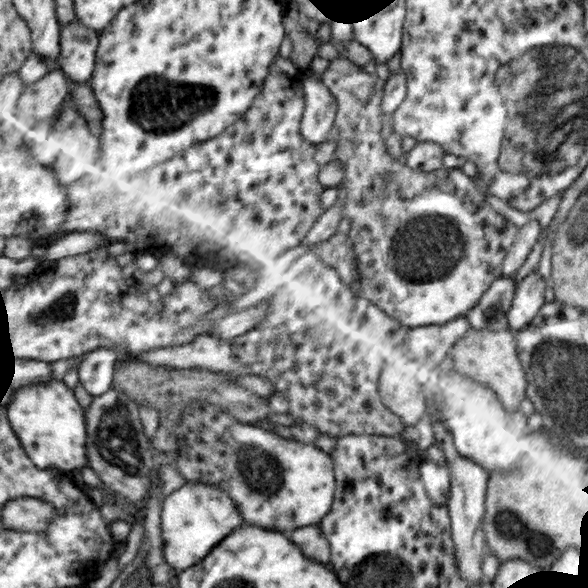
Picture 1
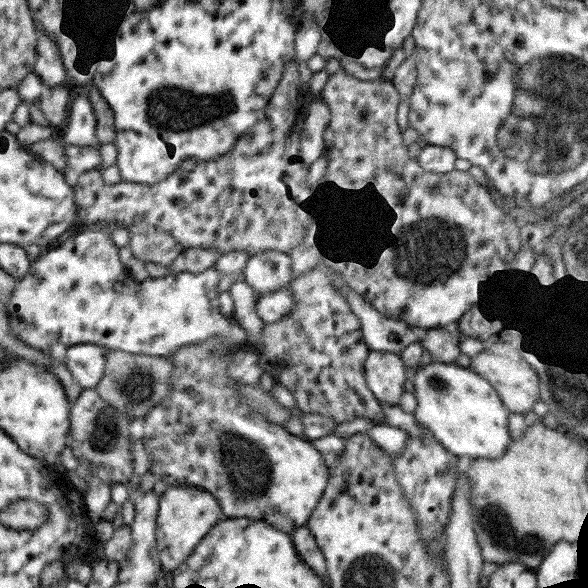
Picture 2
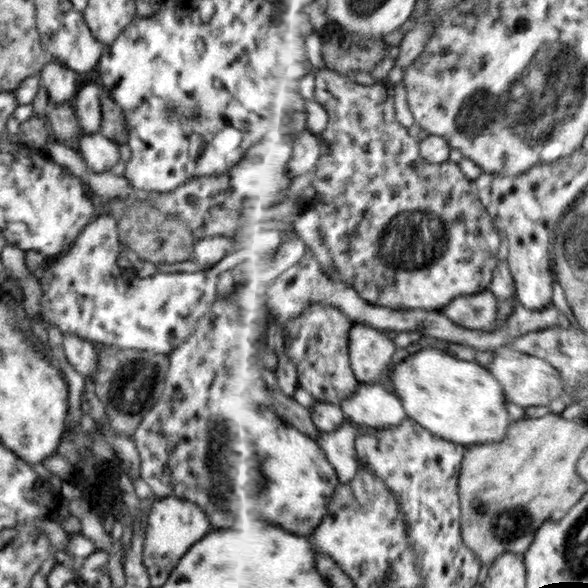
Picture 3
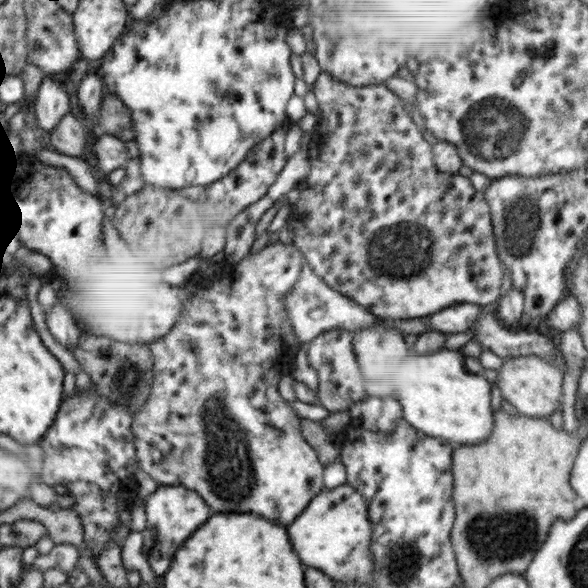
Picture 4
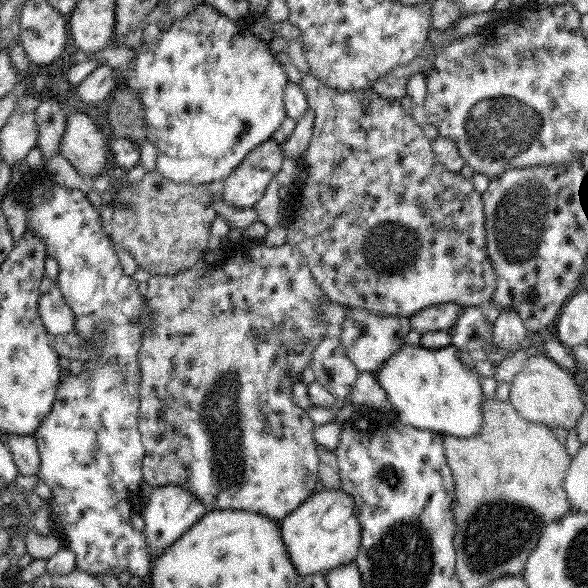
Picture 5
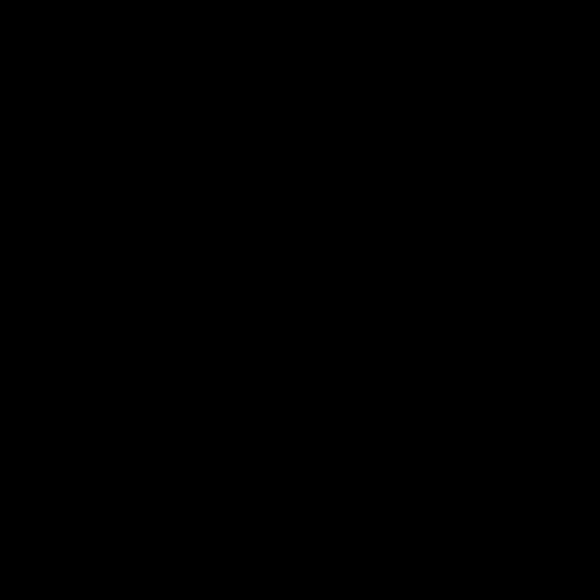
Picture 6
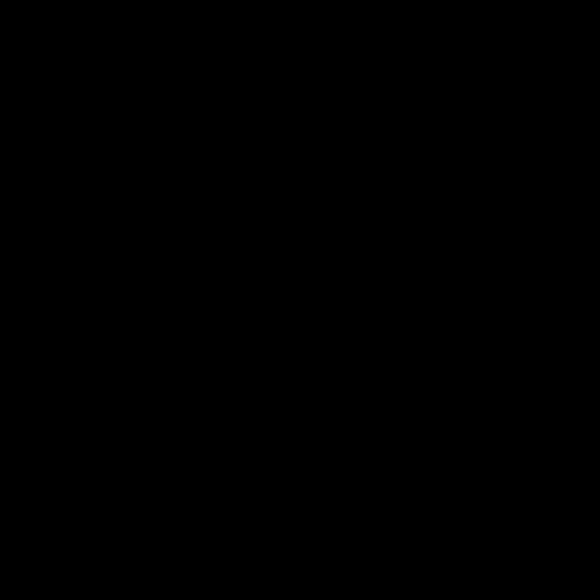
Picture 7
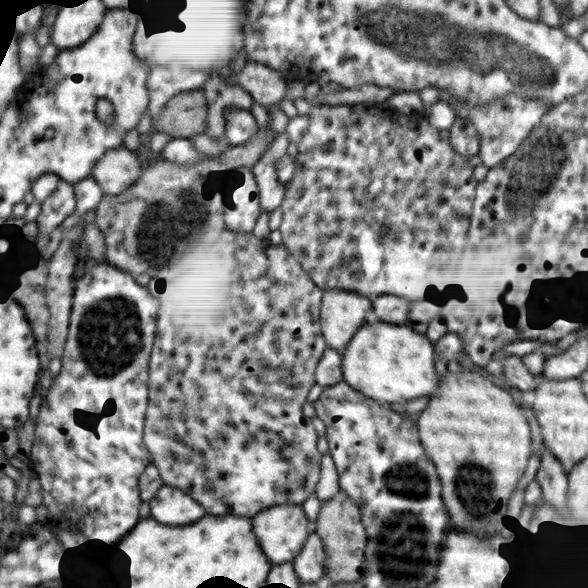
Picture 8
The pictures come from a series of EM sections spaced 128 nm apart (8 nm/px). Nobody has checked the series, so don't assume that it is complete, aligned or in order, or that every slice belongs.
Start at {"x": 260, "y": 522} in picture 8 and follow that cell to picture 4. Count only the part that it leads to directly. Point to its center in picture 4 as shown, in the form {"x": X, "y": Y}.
{"x": 334, "y": 535}

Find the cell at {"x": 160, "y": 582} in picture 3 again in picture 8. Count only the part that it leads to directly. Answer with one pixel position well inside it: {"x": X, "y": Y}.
{"x": 174, "y": 507}

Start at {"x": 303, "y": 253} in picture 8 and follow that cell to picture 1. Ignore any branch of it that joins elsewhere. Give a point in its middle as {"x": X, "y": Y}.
{"x": 424, "y": 247}

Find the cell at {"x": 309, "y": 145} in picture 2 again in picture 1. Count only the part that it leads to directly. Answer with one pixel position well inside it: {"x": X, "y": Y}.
{"x": 320, "y": 118}

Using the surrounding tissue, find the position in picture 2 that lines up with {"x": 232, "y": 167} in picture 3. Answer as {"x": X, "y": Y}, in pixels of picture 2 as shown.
{"x": 232, "y": 162}

